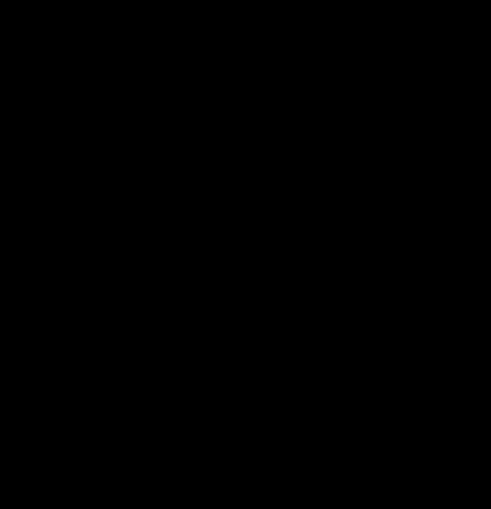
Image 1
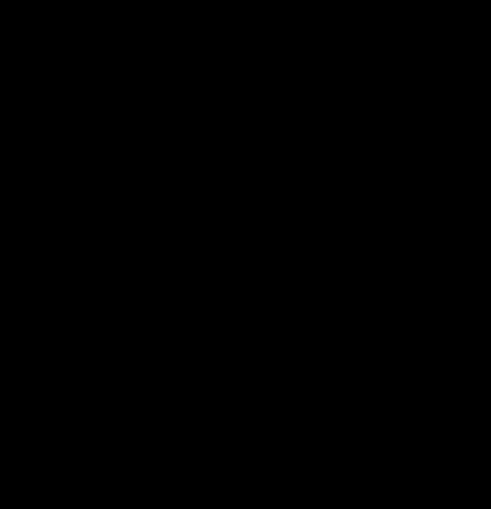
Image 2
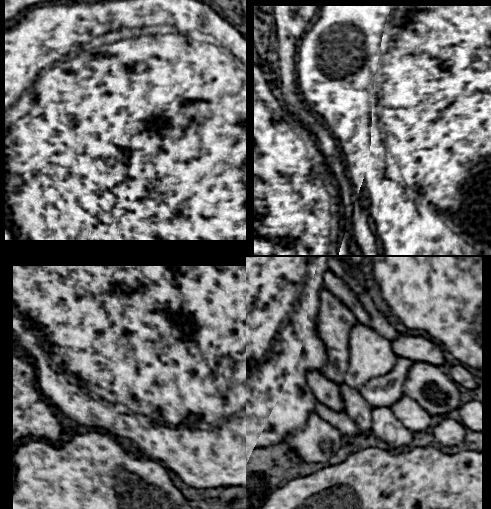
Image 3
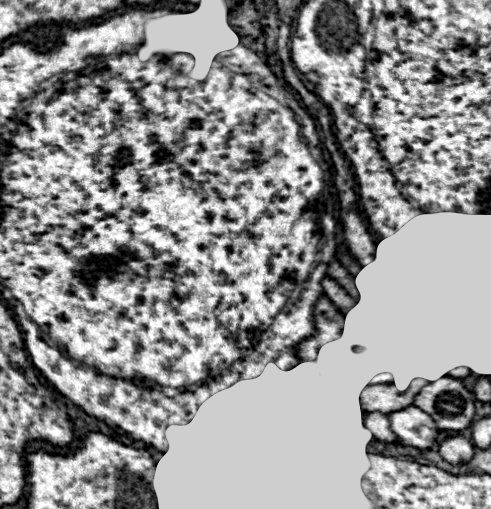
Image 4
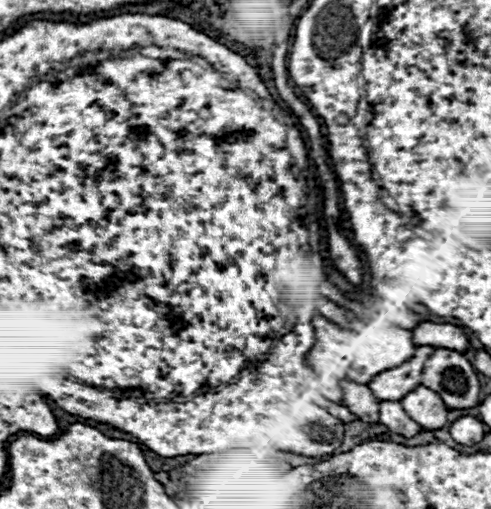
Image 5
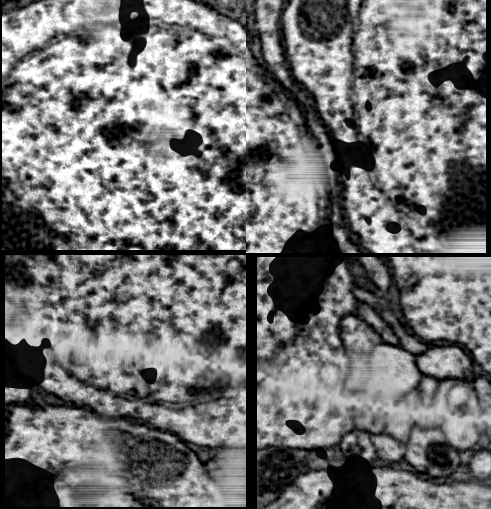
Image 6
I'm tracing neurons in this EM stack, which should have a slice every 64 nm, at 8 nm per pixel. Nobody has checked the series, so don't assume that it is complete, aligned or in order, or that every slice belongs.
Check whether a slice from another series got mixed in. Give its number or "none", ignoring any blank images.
none

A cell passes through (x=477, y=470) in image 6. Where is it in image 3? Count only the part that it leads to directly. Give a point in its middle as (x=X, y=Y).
(x=449, y=433)

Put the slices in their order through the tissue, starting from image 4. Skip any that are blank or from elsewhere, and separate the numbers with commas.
4, 5, 3, 6

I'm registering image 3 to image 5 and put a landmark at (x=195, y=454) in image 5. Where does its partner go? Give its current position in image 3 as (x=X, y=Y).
(x=224, y=485)

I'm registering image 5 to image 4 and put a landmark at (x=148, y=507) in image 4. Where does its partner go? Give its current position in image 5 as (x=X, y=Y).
(x=132, y=502)

